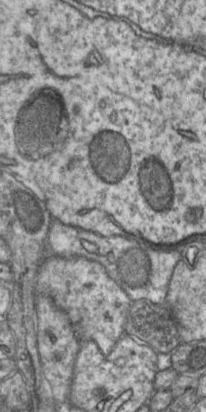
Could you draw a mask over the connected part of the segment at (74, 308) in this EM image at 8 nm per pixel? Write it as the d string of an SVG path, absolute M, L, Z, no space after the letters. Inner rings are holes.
M48 253L37 272L36 294L50 297L67 314L80 342L93 340L103 355L110 354L115 343L125 334L132 301L97 261Z

